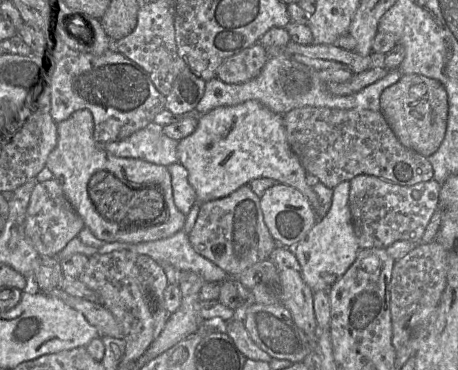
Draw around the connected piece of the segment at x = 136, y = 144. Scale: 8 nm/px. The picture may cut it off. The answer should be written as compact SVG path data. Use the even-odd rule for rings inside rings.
M154 123L123 140L101 144L117 157L141 159L163 166L178 163L178 141L165 135L162 126Z

